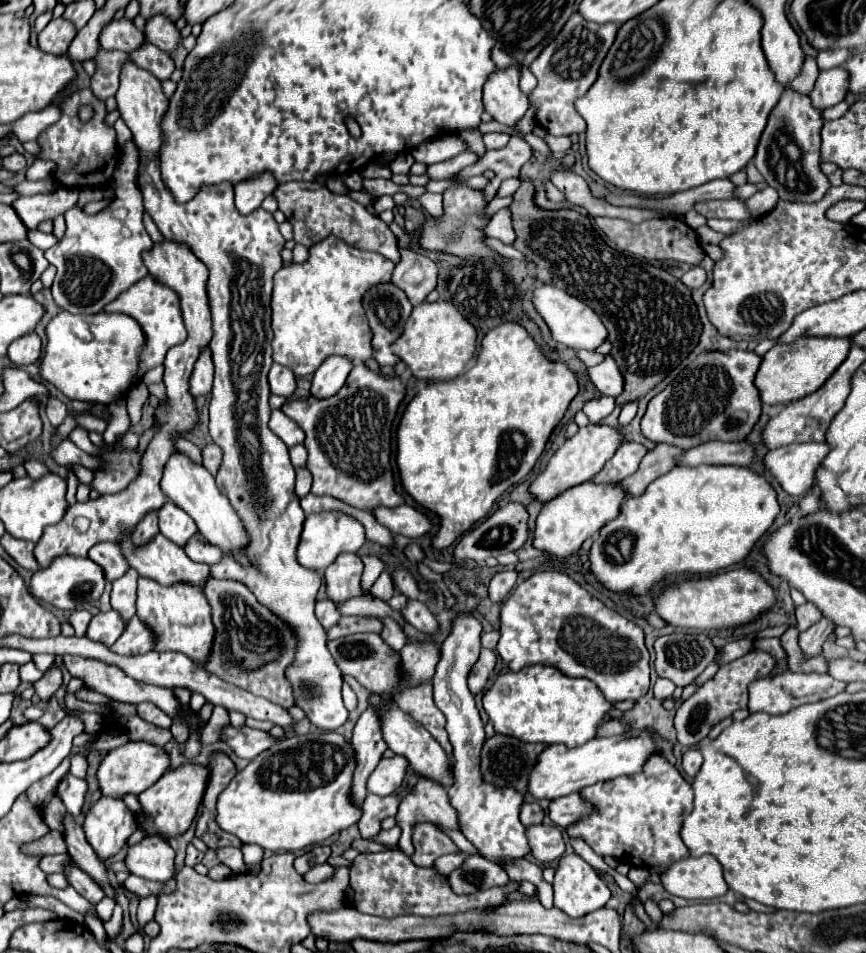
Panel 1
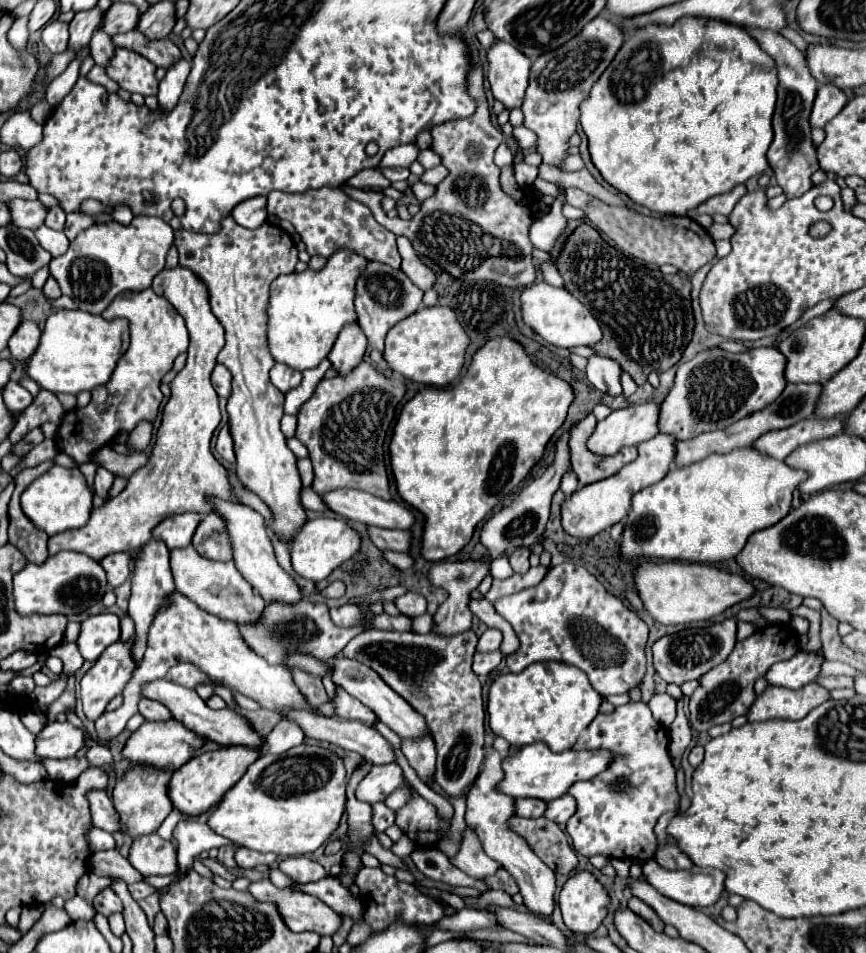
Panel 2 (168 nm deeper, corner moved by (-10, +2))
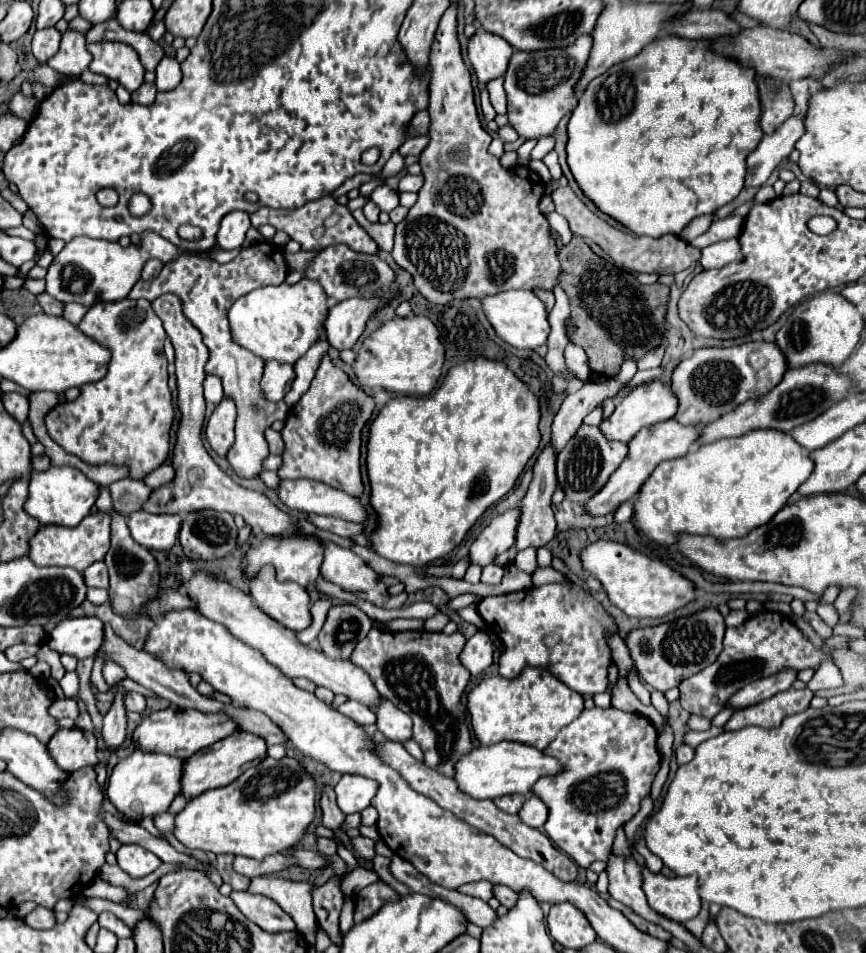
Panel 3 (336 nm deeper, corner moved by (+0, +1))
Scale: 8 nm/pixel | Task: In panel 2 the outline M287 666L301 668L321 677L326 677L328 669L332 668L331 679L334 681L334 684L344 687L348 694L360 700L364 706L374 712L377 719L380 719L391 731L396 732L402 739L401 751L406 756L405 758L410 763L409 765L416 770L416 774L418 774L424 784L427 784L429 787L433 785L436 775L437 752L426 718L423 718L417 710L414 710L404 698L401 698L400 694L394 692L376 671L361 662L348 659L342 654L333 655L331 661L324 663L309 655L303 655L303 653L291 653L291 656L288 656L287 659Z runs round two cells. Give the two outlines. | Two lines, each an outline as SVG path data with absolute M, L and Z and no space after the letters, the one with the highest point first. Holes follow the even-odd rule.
M291 653L287 659L288 667L301 668L304 671L315 674L316 676L326 677L328 669L332 668L332 681L335 685L344 687L348 694L357 698L372 710L377 719L380 719L391 731L403 740L412 739L413 741L419 741L425 737L431 737L430 730L428 729L426 718L423 718L417 710L414 710L404 698L401 698L400 694L397 694L380 678L376 671L372 670L369 666L365 666L361 662L348 659L342 654L333 655L331 661L321 662L316 658L309 655L303 655L303 653Z
M432 737L419 741L401 740L401 751L409 765L416 770L420 780L429 787L435 782L437 752Z

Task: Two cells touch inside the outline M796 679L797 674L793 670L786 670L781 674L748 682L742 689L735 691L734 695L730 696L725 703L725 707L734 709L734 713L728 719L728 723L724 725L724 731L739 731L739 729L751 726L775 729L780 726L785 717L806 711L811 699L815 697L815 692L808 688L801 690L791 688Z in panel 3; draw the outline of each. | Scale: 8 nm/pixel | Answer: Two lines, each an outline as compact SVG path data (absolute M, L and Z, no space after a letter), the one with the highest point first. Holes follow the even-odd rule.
M793 670L782 671L781 674L773 675L748 682L739 691L735 691L725 703L725 707L738 710L751 707L770 699L773 695L791 689L792 683L797 679L797 674Z
M808 688L786 689L786 691L781 691L761 703L745 709L734 710L732 717L728 719L728 723L724 725L723 729L729 732L751 726L775 729L780 726L785 717L806 711L813 697L815 697L815 692Z

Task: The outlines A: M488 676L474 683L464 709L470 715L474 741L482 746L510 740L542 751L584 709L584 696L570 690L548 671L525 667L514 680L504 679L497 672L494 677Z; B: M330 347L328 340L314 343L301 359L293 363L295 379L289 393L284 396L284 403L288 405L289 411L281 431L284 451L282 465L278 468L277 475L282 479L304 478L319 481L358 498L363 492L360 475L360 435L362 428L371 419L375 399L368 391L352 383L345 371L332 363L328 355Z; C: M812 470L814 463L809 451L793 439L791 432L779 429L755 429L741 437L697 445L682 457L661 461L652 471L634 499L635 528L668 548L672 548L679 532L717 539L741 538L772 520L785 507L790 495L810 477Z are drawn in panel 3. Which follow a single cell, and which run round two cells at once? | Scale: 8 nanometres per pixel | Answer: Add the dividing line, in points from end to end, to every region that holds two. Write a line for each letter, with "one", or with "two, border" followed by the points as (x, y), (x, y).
A: one
B: two, border (327, 352), (319, 360), (307, 389), (289, 408)
C: one

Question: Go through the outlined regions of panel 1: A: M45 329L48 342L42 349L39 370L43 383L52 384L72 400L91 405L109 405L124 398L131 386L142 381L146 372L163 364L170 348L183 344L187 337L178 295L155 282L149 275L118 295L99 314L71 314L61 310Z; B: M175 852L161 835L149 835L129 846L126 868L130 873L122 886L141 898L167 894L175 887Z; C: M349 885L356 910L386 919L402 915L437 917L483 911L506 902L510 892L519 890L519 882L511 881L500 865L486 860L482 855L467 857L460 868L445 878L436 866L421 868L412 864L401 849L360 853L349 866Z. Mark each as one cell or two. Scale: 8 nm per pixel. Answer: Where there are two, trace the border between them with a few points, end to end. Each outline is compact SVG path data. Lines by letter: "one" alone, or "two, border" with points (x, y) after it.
A: two, border (102, 311), (129, 315), (143, 333), (144, 341), (138, 351), (133, 384)
B: two, border (130, 874), (161, 882), (173, 878)
C: two, border (446, 878), (448, 885), (458, 894), (506, 885), (510, 880)

